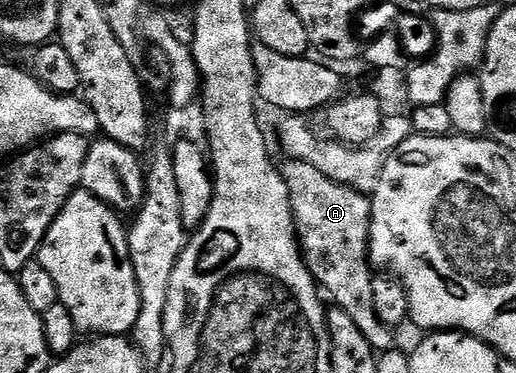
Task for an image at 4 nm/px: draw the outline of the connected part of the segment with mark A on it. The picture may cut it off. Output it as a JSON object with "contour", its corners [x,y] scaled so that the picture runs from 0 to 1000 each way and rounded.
{"contour":[[[554,429],[548,437],[545,437],[543,453],[547,477],[558,493],[570,617],[578,625],[578,657],[585,676],[585,694],[601,721],[601,735],[628,780],[630,796],[641,812],[647,807],[645,818],[653,828],[665,831],[690,869],[690,879],[698,879],[698,890],[705,890],[705,912],[713,912],[713,922],[721,922],[727,944],[766,936],[766,887],[754,874],[736,869],[736,853],[729,847],[729,826],[721,818],[721,751],[727,737],[721,732],[717,708],[719,534],[696,509],[684,509],[678,499],[669,499],[628,472],[628,461],[620,461],[620,450],[605,450],[605,440],[576,429]]]}

